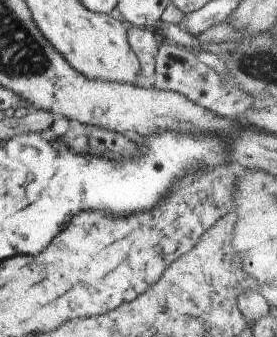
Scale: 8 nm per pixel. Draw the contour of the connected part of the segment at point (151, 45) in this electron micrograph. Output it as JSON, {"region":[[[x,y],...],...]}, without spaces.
{"region":[[[128,26],[128,42],[141,64],[138,77],[151,77],[156,71],[156,59],[162,43],[157,29]]]}

